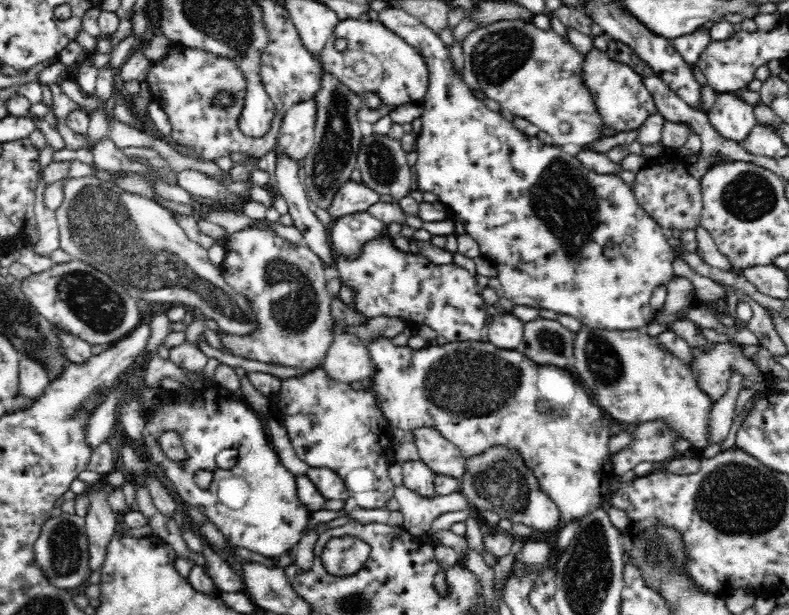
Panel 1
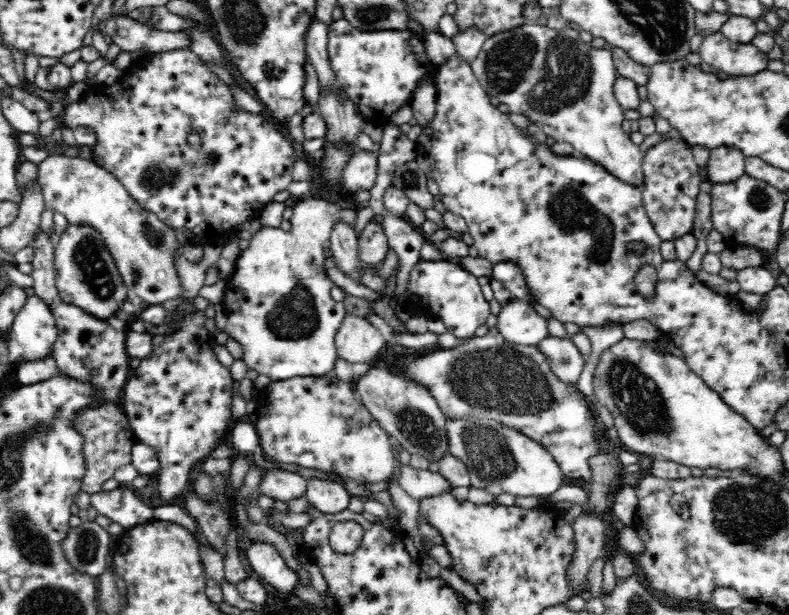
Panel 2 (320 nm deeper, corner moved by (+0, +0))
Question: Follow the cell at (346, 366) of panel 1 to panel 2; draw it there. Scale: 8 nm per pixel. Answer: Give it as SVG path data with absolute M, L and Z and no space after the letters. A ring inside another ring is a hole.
M347 312L340 329L336 332L335 348L337 355L348 362L374 363L385 348L387 342L378 328L366 317Z

